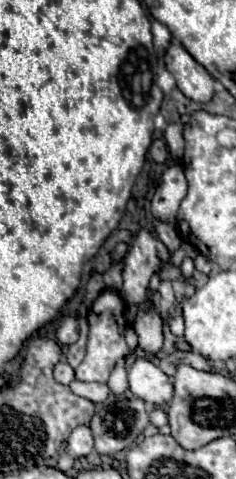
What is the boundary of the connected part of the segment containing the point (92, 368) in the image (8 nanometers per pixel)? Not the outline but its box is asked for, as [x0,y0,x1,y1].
[76,289,132,383]

